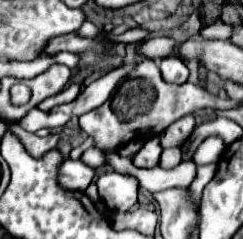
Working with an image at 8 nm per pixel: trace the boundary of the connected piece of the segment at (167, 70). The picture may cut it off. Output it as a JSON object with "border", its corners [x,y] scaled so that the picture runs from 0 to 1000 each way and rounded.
{"border":[[[683,238],[683,247],[667,247],[658,255],[658,297],[667,297],[667,331],[683,347],[733,347],[733,356],[765,347],[774,314],[782,314],[765,264],[749,247],[733,247],[733,238]]]}

